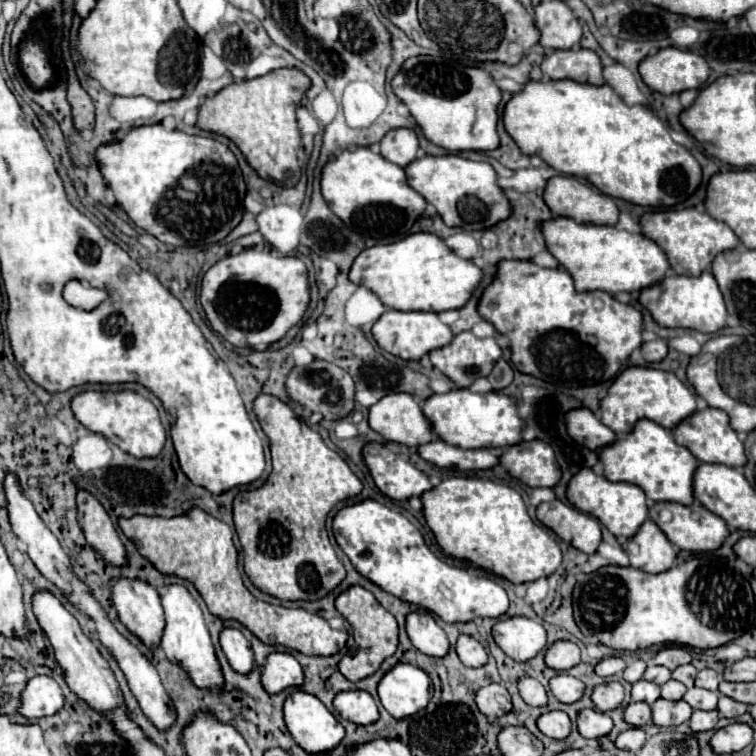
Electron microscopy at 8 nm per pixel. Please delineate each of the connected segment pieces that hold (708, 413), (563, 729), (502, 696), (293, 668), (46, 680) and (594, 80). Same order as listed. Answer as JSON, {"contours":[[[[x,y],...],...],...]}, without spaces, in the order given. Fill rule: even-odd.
{"contours":[[[[708,407],[704,411],[696,411],[688,419],[684,419],[680,425],[676,425],[672,429],[672,433],[674,433],[676,443],[690,449],[698,461],[722,463],[728,467],[744,467],[748,461],[746,451],[744,451],[744,443],[738,439],[738,433],[730,427],[730,417],[720,409]]],[[[564,711],[542,713],[536,719],[536,725],[546,737],[552,737],[552,739],[566,739],[570,733],[570,727],[572,727],[572,723]]],[[[490,683],[476,693],[476,705],[486,717],[500,717],[512,709],[510,695],[502,683]]],[[[270,653],[262,667],[262,687],[280,693],[286,687],[302,685],[302,667],[290,653]]],[[[36,675],[26,683],[20,695],[18,713],[28,719],[50,717],[58,713],[62,705],[64,705],[64,695],[58,683],[46,675]]],[[[572,47],[572,49],[554,49],[542,61],[542,73],[554,81],[570,79],[576,83],[602,85],[602,63],[592,49]]]]}

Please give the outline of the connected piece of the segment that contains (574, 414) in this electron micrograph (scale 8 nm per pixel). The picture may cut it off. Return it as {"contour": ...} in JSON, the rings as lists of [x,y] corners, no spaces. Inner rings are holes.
{"contour":[[[574,409],[566,415],[568,435],[580,445],[600,451],[616,441],[616,433],[608,429],[590,409]]]}

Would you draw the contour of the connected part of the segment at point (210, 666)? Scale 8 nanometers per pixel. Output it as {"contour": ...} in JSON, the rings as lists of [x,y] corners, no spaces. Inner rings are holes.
{"contour":[[[166,585],[166,591],[160,595],[160,599],[162,599],[162,607],[164,607],[164,617],[166,617],[166,627],[164,627],[164,633],[160,639],[162,651],[166,653],[166,657],[172,663],[178,663],[182,669],[188,671],[194,685],[220,689],[224,685],[224,677],[222,677],[220,665],[216,661],[210,633],[208,633],[208,627],[204,623],[198,603],[194,601],[194,597],[190,595],[190,591],[184,585]]]}

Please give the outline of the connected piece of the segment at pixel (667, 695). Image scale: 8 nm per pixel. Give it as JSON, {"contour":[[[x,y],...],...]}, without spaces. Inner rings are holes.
{"contour":[[[670,679],[670,681],[666,681],[666,683],[662,685],[662,697],[664,697],[664,699],[678,701],[678,699],[684,697],[684,693],[686,693],[686,687],[684,687],[680,681]]]}

